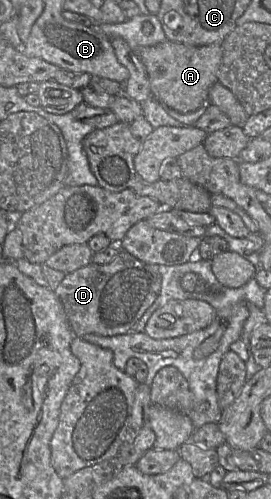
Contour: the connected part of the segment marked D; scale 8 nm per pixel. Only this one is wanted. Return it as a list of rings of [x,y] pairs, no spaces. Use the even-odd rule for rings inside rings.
[[[125,250],[106,264],[90,264],[66,274],[55,289],[69,326],[76,337],[129,333],[159,296],[161,275],[156,265],[145,263]]]

